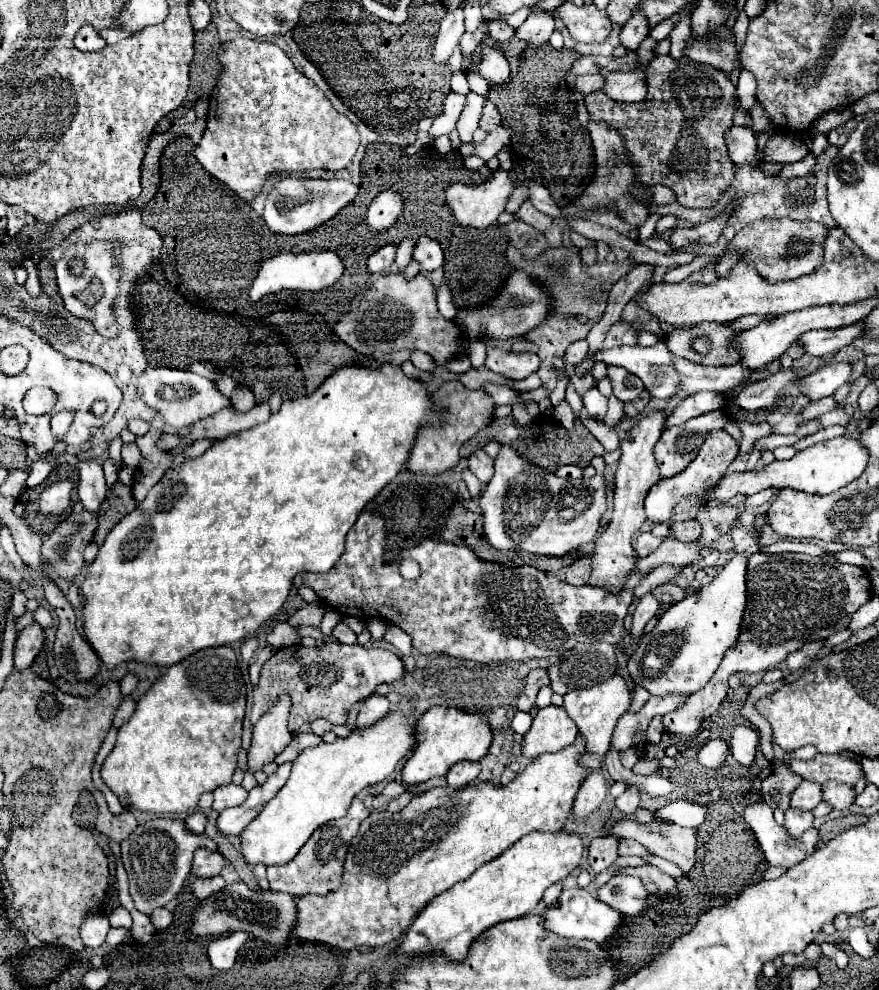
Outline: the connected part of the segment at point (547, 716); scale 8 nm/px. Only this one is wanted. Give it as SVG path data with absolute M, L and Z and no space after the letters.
M544 707L532 721L530 731L522 741L522 757L536 759L548 751L560 751L574 743L578 735L576 723L562 707Z

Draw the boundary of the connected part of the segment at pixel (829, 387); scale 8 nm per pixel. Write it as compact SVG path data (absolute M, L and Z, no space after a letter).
M838 361L830 363L824 369L810 373L802 377L798 383L802 385L802 393L808 395L810 399L820 399L826 395L832 395L840 385L848 383L852 375L852 363L850 361Z

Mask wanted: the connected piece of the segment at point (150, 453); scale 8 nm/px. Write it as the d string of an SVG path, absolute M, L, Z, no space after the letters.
M150 429L146 435L138 437L136 439L136 445L140 447L142 451L142 457L144 457L144 463L142 467L138 469L136 473L136 479L134 479L134 485L132 485L132 495L134 499L140 503L148 491L160 481L160 477L164 475L164 471L170 467L172 463L172 453L168 451L160 451L156 447L156 439L160 437L160 431L156 429Z

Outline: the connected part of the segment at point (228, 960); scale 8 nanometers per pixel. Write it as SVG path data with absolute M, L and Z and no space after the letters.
M236 931L228 937L220 937L216 941L212 941L208 945L208 957L210 957L210 963L216 967L216 969L230 969L238 957L238 951L242 949L242 945L246 943L248 935L242 933L242 931Z

